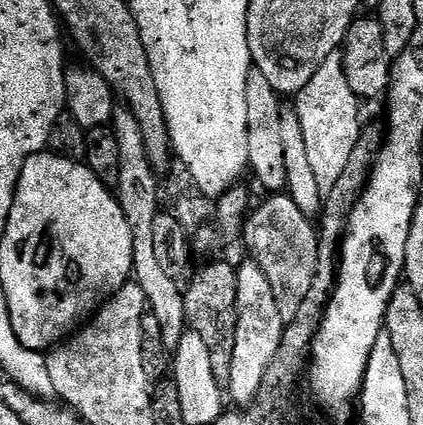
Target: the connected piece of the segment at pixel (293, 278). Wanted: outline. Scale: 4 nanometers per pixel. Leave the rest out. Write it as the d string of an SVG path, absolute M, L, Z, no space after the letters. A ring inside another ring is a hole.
M275 193L266 202L249 213L241 229L241 236L251 257L264 270L265 277L272 282L282 319L294 320L305 295L312 290L319 265L318 230L315 223L300 210L296 202L285 193Z

